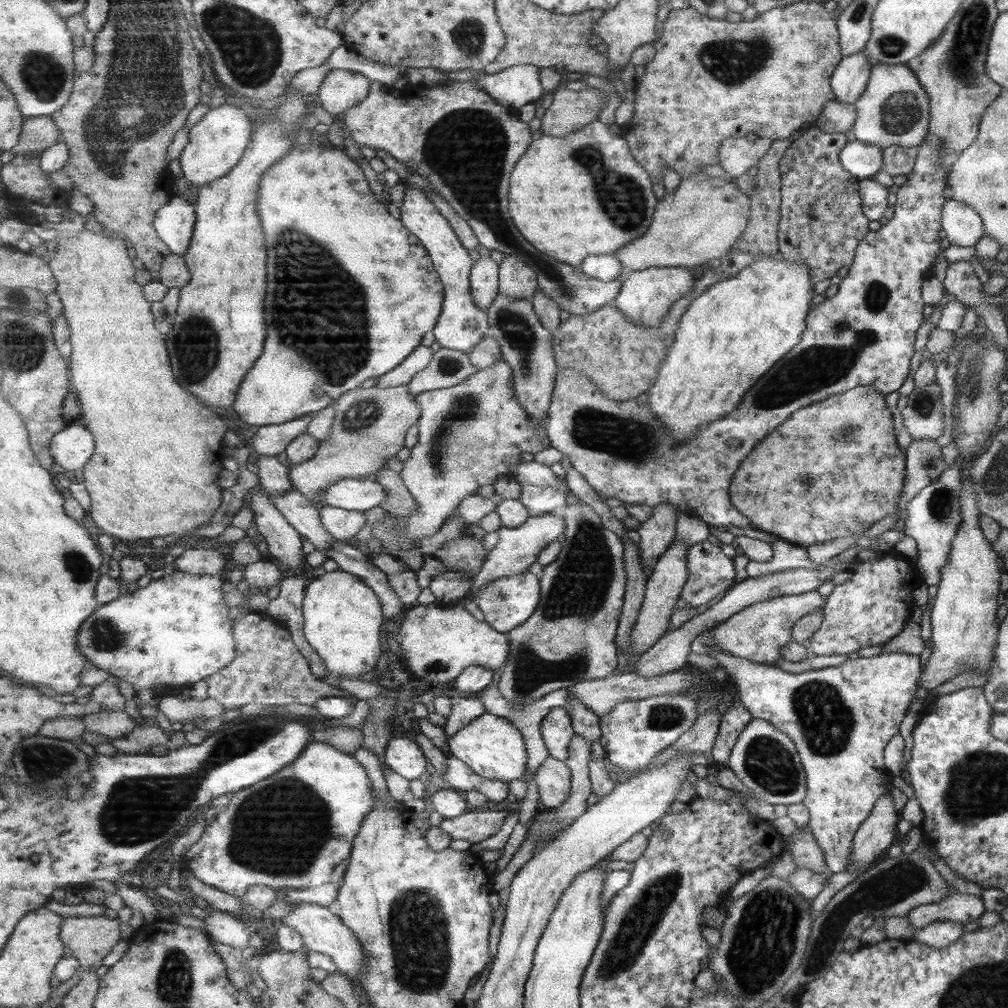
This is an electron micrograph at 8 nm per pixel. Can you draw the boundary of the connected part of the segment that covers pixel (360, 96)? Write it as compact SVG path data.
M334 69L318 93L323 107L340 121L348 109L364 102L372 90L373 80L355 70Z

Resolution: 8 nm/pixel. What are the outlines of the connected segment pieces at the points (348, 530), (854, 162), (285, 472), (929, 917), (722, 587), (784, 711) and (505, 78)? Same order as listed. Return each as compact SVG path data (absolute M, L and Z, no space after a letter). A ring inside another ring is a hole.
M324 506L321 509L322 521L337 540L348 541L358 536L368 524L368 515L359 510L346 510L336 506Z
M854 140L840 152L842 167L860 179L871 179L883 168L883 148Z
M261 456L259 459L260 483L271 496L284 496L290 489L296 489L291 477L291 469L287 464L282 464L278 456Z
M951 890L944 899L925 905L917 906L906 914L910 925L921 929L926 923L950 919L960 923L968 923L980 918L986 912L981 896L974 894L961 894Z
M708 540L691 546L688 566L691 574L682 596L696 607L710 602L736 584L734 559Z
M710 629L700 635L700 642L708 649L708 656L724 666L731 684L738 687L738 696L752 717L763 718L787 734L797 748L806 773L807 790L803 800L809 810L808 826L822 848L824 862L830 873L846 870L848 855L858 827L868 818L876 800L888 794L893 780L885 765L885 746L898 734L902 719L915 700L921 678L919 656L908 652L882 652L870 658L848 658L839 666L828 666L802 673L790 673L772 664L765 665L733 656L717 646Z
M516 65L498 74L480 76L480 86L504 106L519 110L534 102L541 102L546 95L542 84L542 67Z

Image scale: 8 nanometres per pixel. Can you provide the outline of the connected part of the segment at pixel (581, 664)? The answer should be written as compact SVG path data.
M586 502L567 506L563 511L568 523L564 549L558 560L544 569L543 597L532 618L508 634L512 644L511 662L503 669L501 692L511 702L528 704L562 688L614 675L620 666L618 635L624 606L627 604L627 546L622 538L602 524L602 518Z

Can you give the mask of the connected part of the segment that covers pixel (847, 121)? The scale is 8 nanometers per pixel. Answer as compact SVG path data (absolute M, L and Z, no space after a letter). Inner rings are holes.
M834 100L822 106L820 117L815 120L814 124L826 132L845 133L852 129L855 120L854 103L841 103Z

